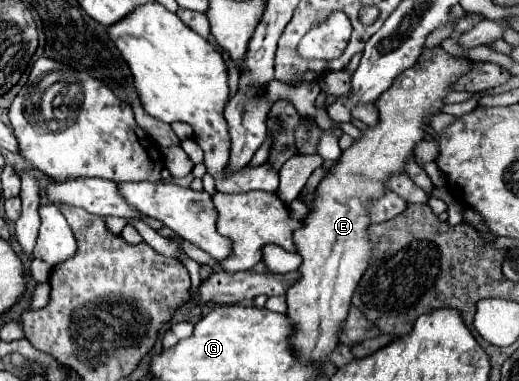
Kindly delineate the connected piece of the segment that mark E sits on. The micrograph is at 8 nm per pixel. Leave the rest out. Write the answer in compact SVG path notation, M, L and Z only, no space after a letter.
M442 47L424 49L418 65L398 77L376 101L380 123L364 129L362 139L354 141L352 147L342 153L328 177L318 185L304 227L294 233L294 243L304 259L298 269L302 281L292 285L286 293L288 317L296 325L290 341L296 353L306 361L322 363L338 343L338 331L342 321L346 321L354 285L360 281L370 259L370 245L366 245L366 229L370 227L366 213L368 201L386 191L388 175L404 173L404 163L414 153L414 145L424 139L422 123L430 125L432 115L440 113L444 105L442 99L452 89L452 81L466 73L472 63L470 59L448 55Z

